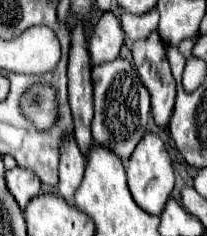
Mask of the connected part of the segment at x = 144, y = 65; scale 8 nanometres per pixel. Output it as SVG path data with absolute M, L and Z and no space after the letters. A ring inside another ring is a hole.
M152 32L144 40L136 40L132 48L136 70L152 96L152 118L160 128L166 128L174 110L176 84L166 58L164 42L158 32Z

